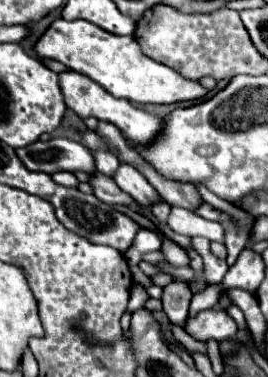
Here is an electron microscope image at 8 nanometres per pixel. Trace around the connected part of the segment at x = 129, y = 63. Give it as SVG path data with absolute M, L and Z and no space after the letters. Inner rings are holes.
M54 19L44 35L36 41L34 51L40 57L56 59L68 69L94 79L114 97L124 97L134 103L178 103L206 95L206 89L198 81L184 79L174 69L148 59L138 47L134 35L112 35L108 31L102 31L98 25L92 25L90 21Z

